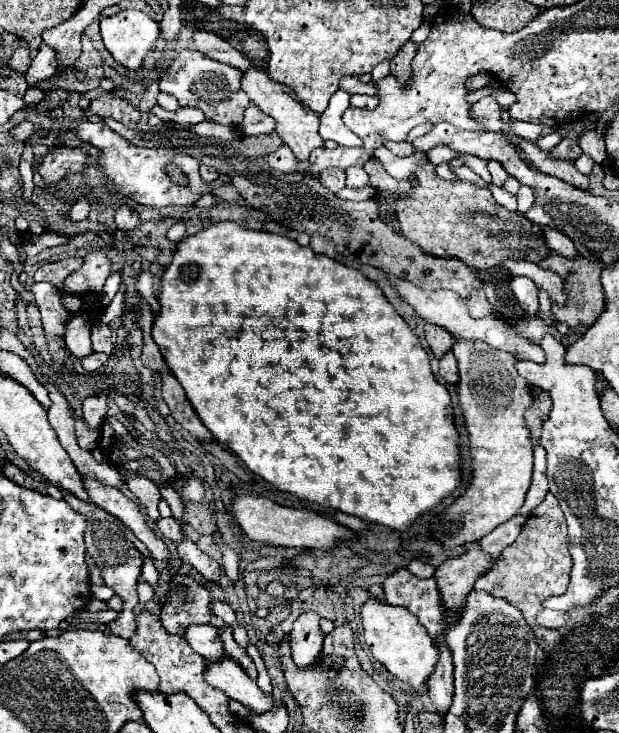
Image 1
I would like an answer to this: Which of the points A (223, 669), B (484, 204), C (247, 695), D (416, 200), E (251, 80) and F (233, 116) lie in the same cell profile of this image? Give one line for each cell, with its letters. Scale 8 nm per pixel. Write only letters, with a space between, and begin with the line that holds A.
A C
B D
E
F

